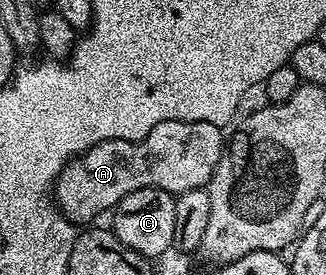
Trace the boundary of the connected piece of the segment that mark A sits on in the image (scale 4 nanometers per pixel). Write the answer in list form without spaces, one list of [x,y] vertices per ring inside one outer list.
[[[164,120],[160,124],[156,124],[156,128],[152,128],[152,132],[148,132],[148,136],[144,136],[138,142],[129,142],[128,140],[104,140],[100,144],[96,144],[92,148],[88,148],[84,154],[78,155],[77,158],[73,158],[70,162],[67,162],[66,166],[60,172],[57,182],[54,183],[52,191],[53,197],[56,199],[56,205],[62,212],[62,217],[69,220],[71,223],[79,224],[78,222],[86,222],[82,224],[90,224],[97,214],[113,211],[120,200],[124,200],[124,196],[128,196],[128,192],[136,192],[140,188],[156,188],[157,190],[163,190],[172,195],[180,195],[189,190],[203,189],[209,183],[210,177],[214,175],[214,169],[216,164],[220,160],[222,151],[224,149],[224,130],[223,127],[216,124],[208,124],[207,122],[185,122],[184,120]]]

